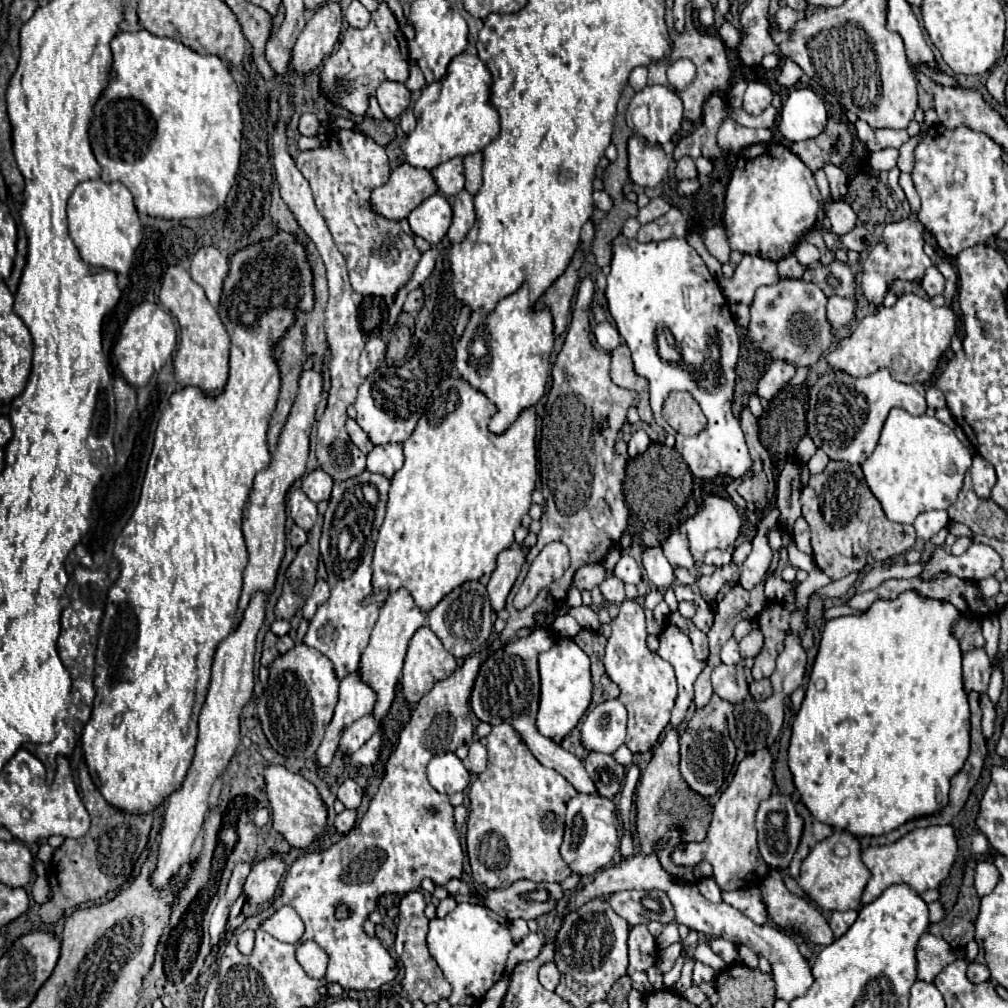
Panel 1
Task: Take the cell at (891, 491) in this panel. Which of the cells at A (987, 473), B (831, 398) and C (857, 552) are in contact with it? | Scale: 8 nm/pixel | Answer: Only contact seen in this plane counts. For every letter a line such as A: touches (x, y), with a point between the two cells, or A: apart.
A: touches (971, 461)
B: touches (883, 426)
C: touches (879, 501)

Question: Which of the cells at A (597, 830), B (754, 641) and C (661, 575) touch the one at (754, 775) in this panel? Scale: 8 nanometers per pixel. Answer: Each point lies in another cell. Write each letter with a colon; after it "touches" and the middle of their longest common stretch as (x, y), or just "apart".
A: apart
B: apart
C: apart

